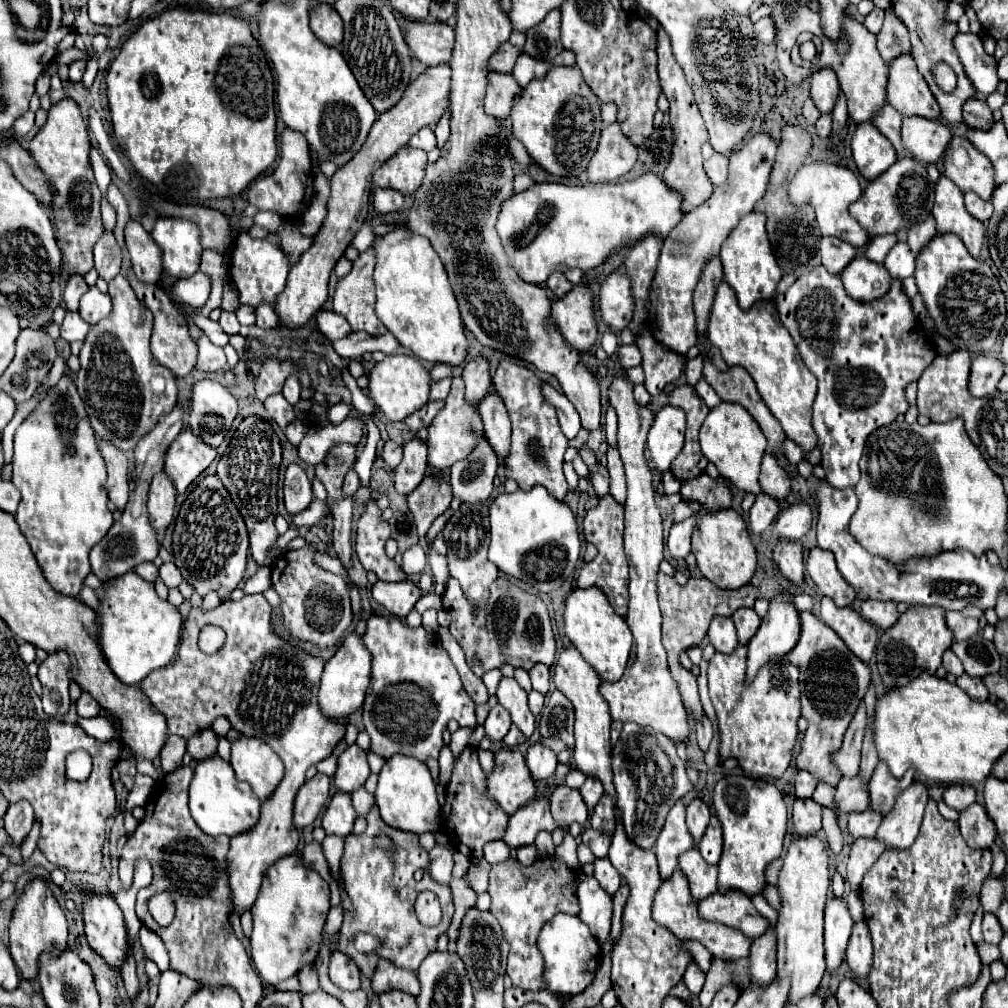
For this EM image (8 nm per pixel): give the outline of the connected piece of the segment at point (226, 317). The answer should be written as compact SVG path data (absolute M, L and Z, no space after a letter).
M223 310L223 312L221 312L221 318L219 318L219 324L223 326L223 330L225 330L227 334L239 334L241 324L237 322L235 312L227 312L227 310Z

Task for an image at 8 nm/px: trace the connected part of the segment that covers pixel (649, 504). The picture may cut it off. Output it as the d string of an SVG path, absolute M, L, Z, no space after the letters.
M623 372L615 374L615 382L609 388L609 402L617 412L619 430L617 446L627 476L627 502L625 502L625 554L629 560L629 612L625 616L633 632L633 650L627 668L617 682L601 682L599 692L607 700L611 718L619 722L635 722L639 726L649 726L673 740L687 738L689 724L687 712L679 694L677 684L671 678L667 652L661 644L661 612L657 604L657 572L663 560L663 528L661 512L655 500L655 490L651 486L651 470L645 460L645 436L653 424L653 412L647 406L639 406L633 400L633 386L623 378Z

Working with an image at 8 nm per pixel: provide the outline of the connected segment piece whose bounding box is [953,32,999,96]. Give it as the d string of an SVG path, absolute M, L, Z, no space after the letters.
M957 34L953 38L955 50L959 54L959 60L963 64L963 70L967 78L973 82L979 94L991 94L995 92L999 84L997 76L997 62L993 56L985 54L981 38L977 34Z

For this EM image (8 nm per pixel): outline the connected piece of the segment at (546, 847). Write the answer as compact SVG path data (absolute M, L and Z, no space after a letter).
M539 832L537 840L535 840L535 846L539 850L539 856L553 856L555 854L551 832Z

